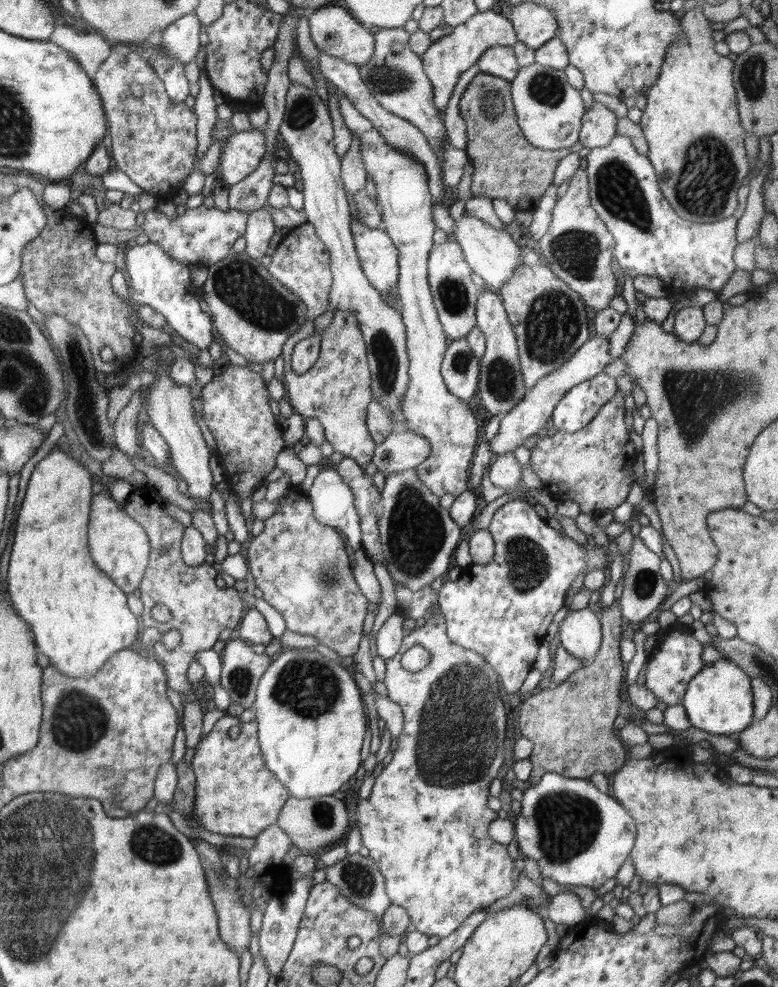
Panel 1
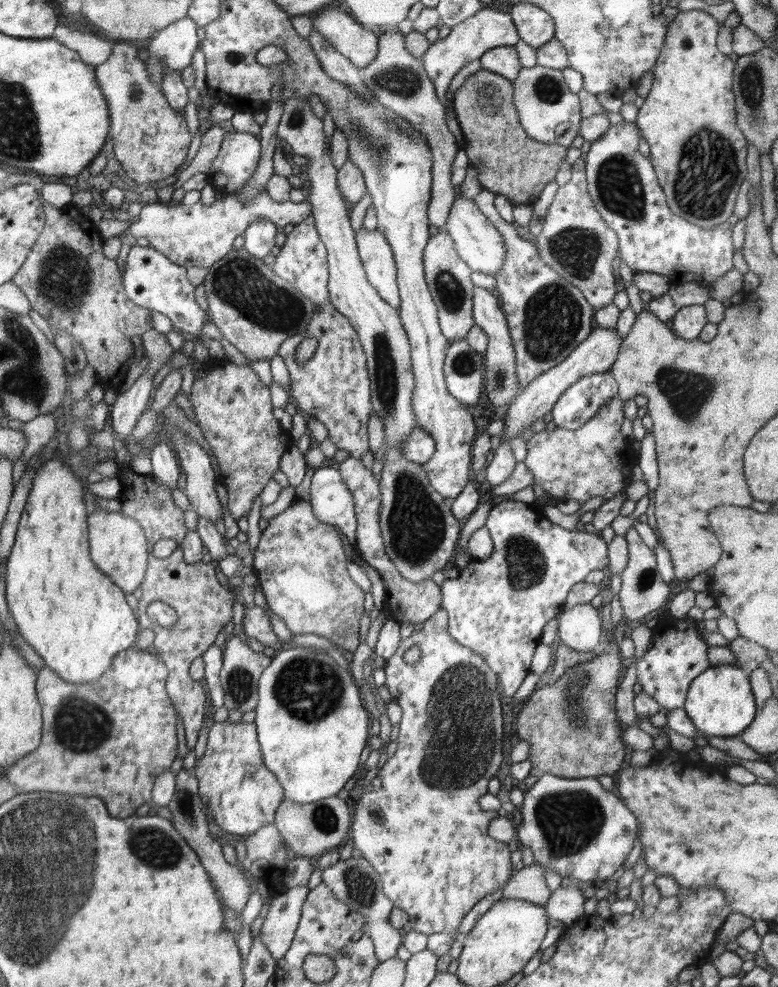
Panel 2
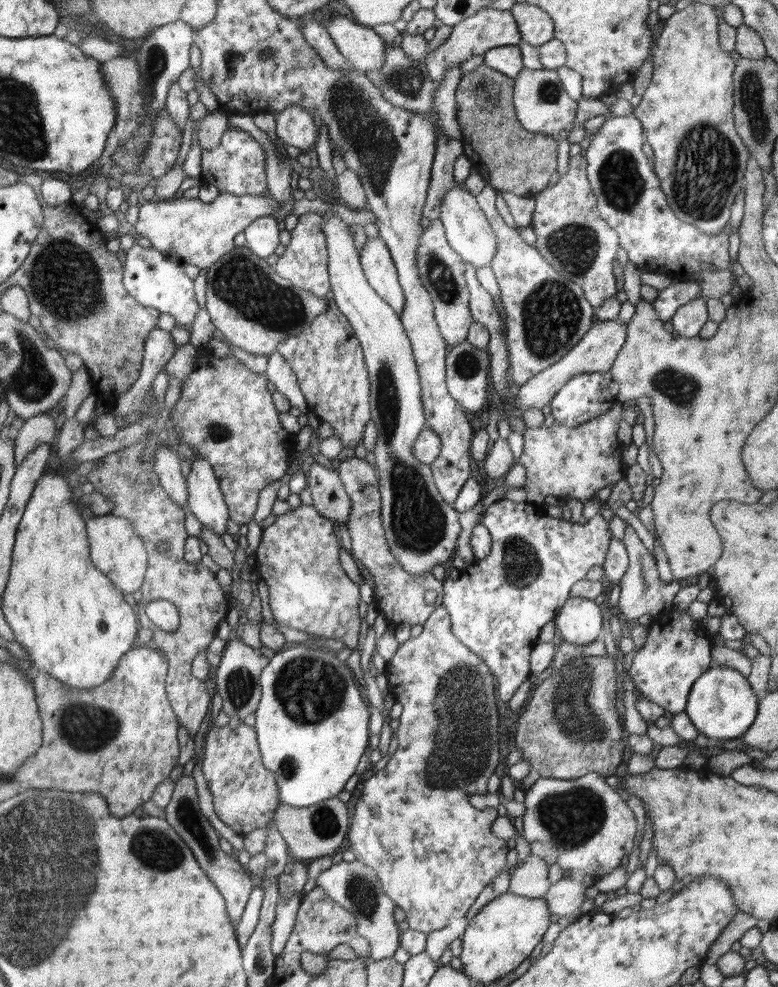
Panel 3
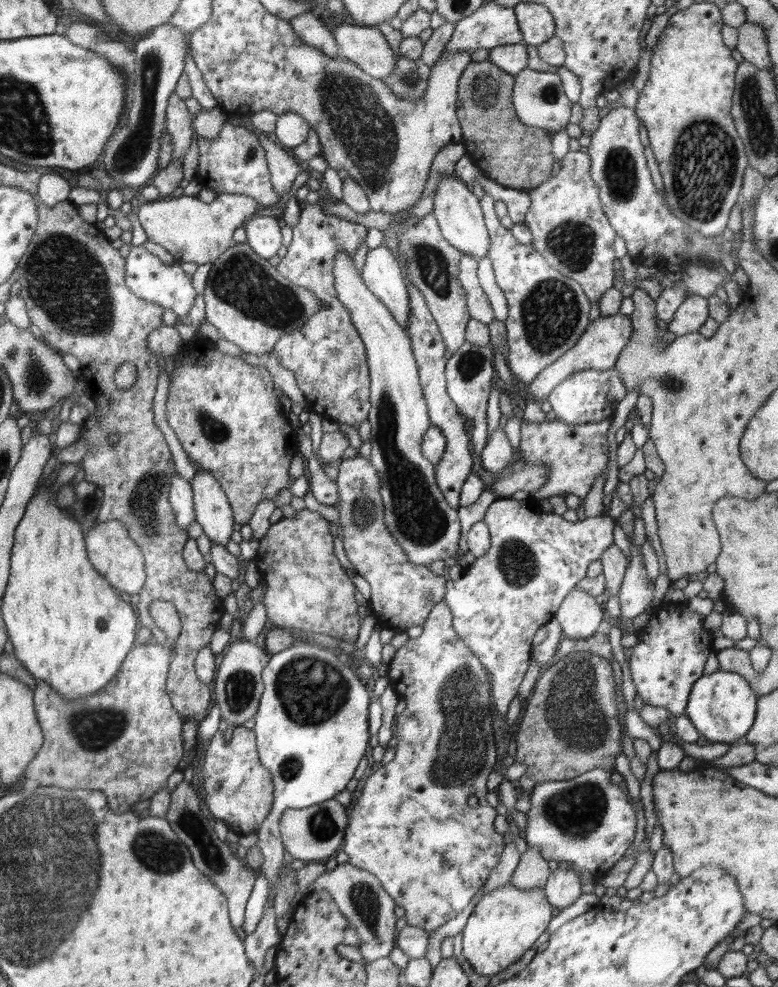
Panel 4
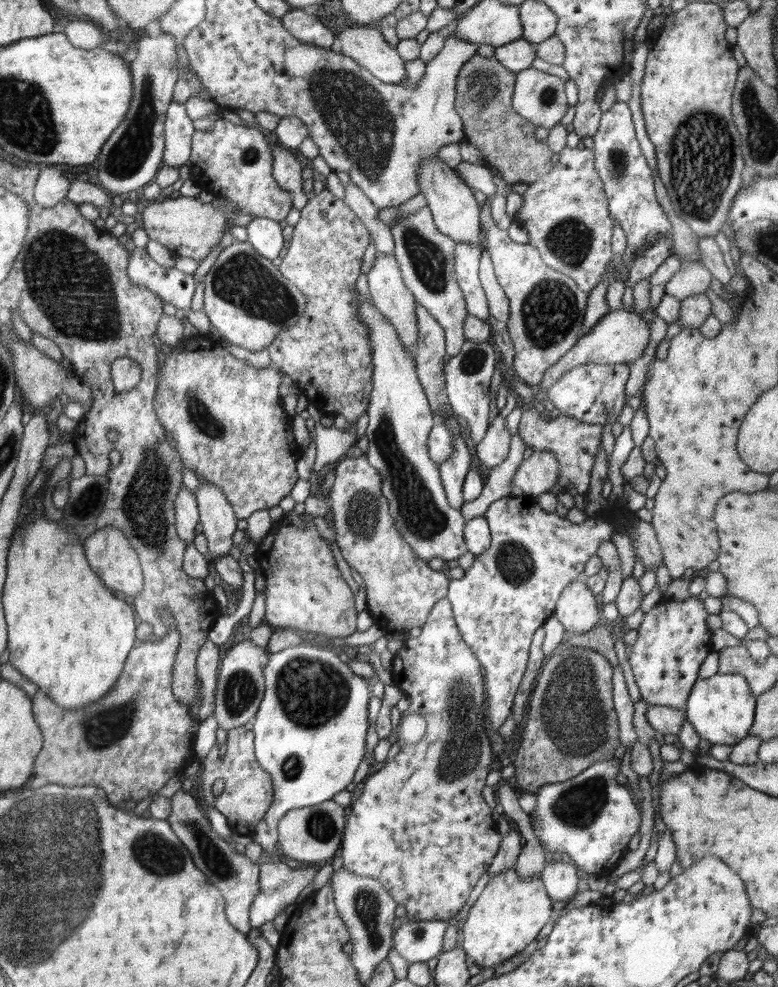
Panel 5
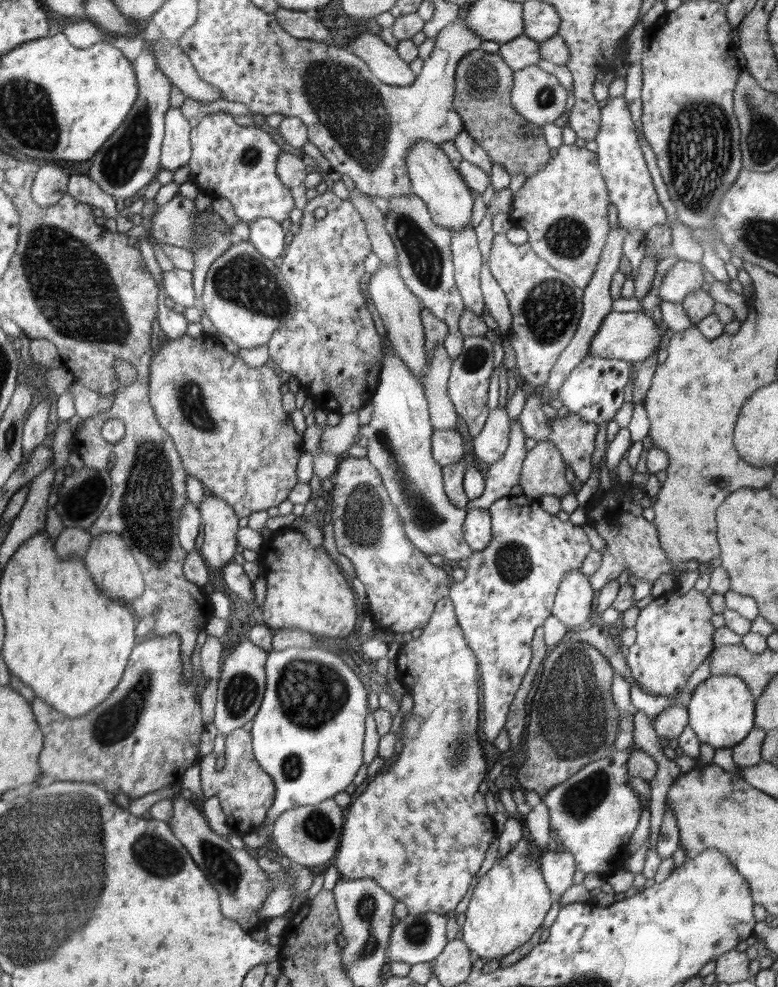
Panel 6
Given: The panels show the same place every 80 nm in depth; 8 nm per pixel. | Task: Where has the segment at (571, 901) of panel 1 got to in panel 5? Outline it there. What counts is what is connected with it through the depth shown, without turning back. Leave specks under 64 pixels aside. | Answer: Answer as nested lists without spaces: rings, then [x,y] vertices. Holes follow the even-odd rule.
[[[567,858],[560,862],[553,860],[544,864],[540,878],[553,903],[568,901],[570,897],[575,896],[579,881],[577,871],[575,864]]]

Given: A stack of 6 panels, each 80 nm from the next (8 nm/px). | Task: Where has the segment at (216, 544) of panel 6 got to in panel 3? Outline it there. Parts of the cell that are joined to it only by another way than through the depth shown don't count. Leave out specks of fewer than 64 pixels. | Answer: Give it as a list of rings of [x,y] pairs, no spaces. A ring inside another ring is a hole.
[[[195,453],[191,459],[190,474],[186,477],[189,512],[212,532],[221,536],[230,519],[228,506],[219,487],[213,466]]]

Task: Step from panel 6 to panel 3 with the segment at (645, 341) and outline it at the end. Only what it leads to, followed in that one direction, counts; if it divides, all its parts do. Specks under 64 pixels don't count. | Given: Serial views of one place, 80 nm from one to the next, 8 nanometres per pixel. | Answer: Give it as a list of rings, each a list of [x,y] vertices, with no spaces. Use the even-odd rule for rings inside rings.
[[[598,320],[592,323],[589,331],[582,337],[582,340],[569,350],[557,363],[553,366],[542,370],[536,374],[534,378],[530,378],[520,390],[518,390],[518,398],[514,402],[516,410],[525,413],[527,410],[536,408],[542,409],[550,405],[550,401],[558,391],[578,374],[583,373],[606,373],[612,369],[617,354],[620,352],[625,338],[627,337],[627,325],[617,320]]]

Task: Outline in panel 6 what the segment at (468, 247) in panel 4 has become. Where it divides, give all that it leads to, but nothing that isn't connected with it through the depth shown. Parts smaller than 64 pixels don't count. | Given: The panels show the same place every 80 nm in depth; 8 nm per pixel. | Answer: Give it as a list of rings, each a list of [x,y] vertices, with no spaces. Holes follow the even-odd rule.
[[[417,140],[406,157],[406,172],[410,176],[411,192],[419,196],[427,206],[433,221],[446,230],[464,230],[471,225],[472,190],[452,166],[450,159],[438,144]]]

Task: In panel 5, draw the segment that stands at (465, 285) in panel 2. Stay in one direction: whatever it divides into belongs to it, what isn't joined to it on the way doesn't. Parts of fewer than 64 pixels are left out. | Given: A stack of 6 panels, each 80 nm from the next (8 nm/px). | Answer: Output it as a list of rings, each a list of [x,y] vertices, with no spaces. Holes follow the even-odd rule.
[[[428,206],[414,214],[400,216],[390,228],[395,244],[394,256],[406,288],[414,295],[417,304],[421,304],[444,329],[445,354],[458,354],[467,341],[463,335],[463,322],[468,314],[455,273],[455,240],[437,229]]]

